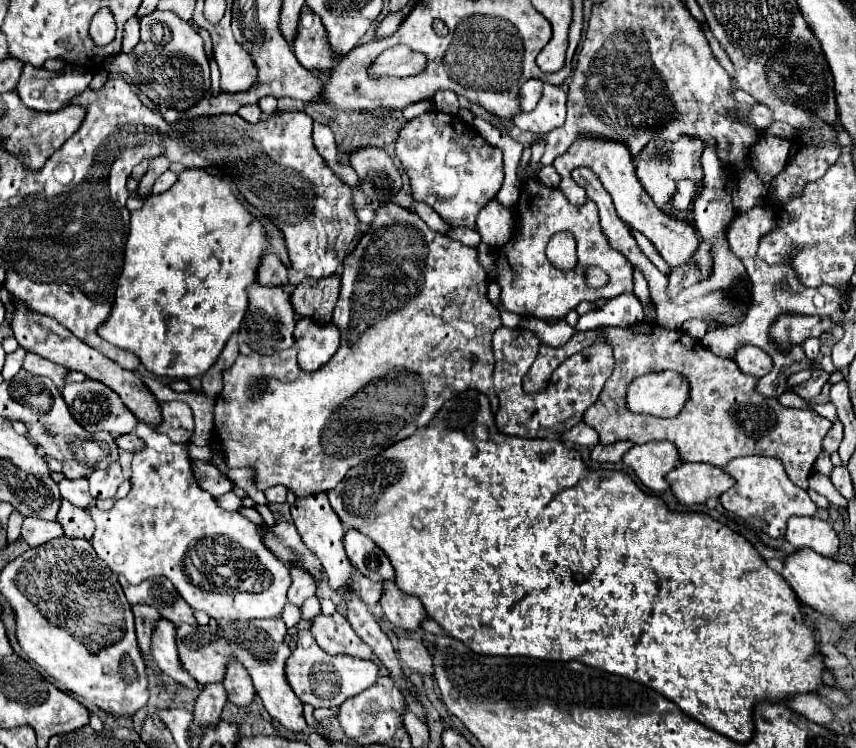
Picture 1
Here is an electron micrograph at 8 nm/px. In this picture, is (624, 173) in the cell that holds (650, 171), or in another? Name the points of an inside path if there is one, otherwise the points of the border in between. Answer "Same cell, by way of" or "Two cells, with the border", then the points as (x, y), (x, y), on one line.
Two cells, with the border (634, 156), (632, 160), (636, 176), (644, 187), (646, 194), (652, 198), (652, 202), (666, 216), (689, 222), (693, 225)

